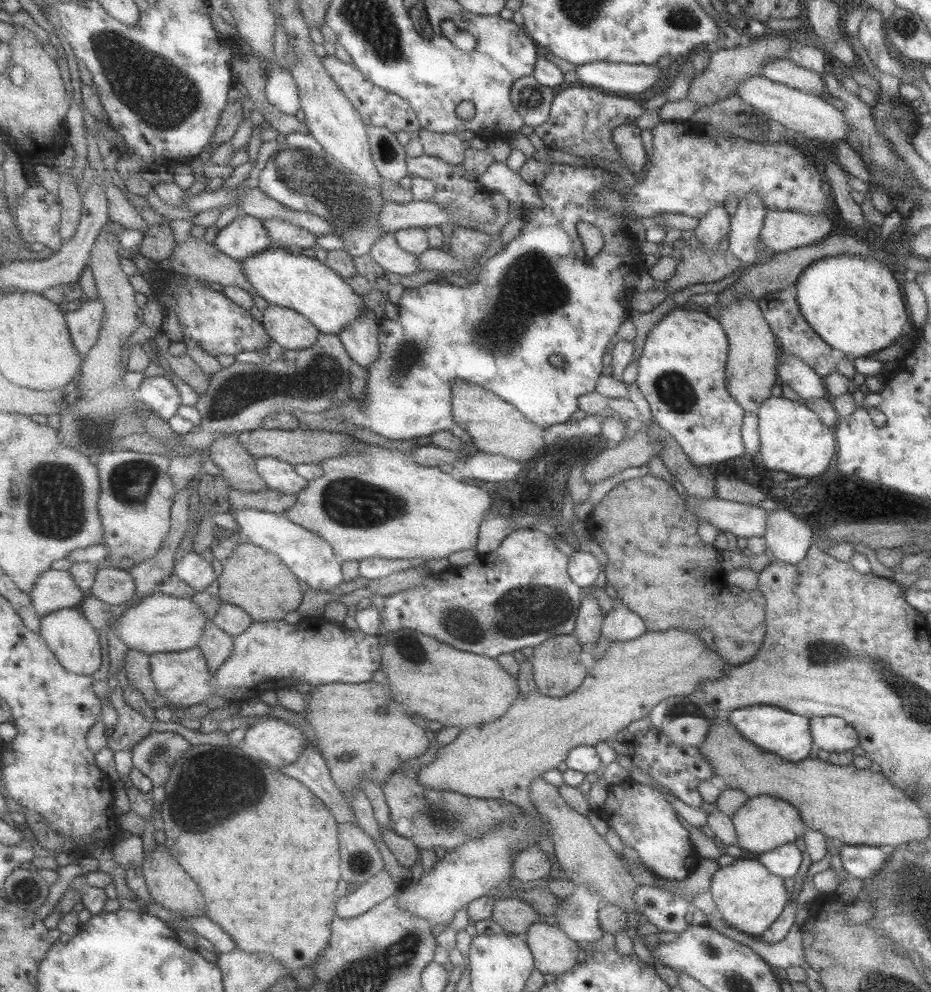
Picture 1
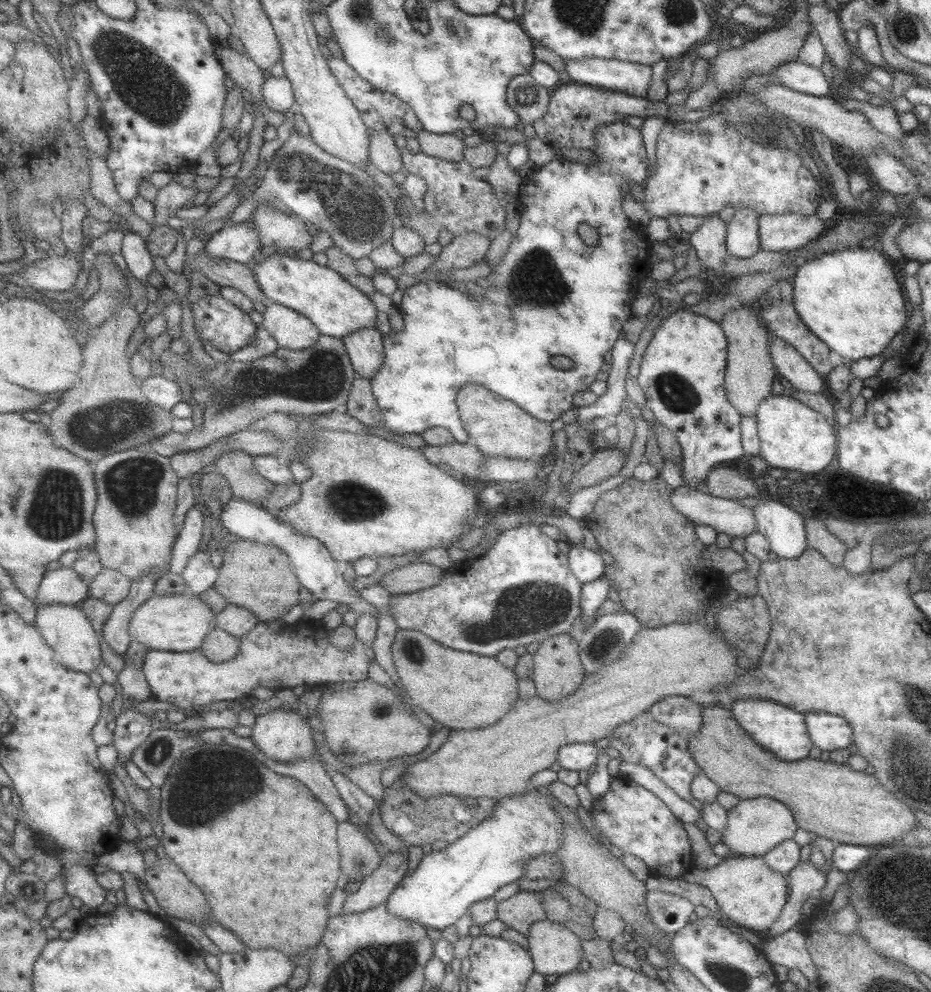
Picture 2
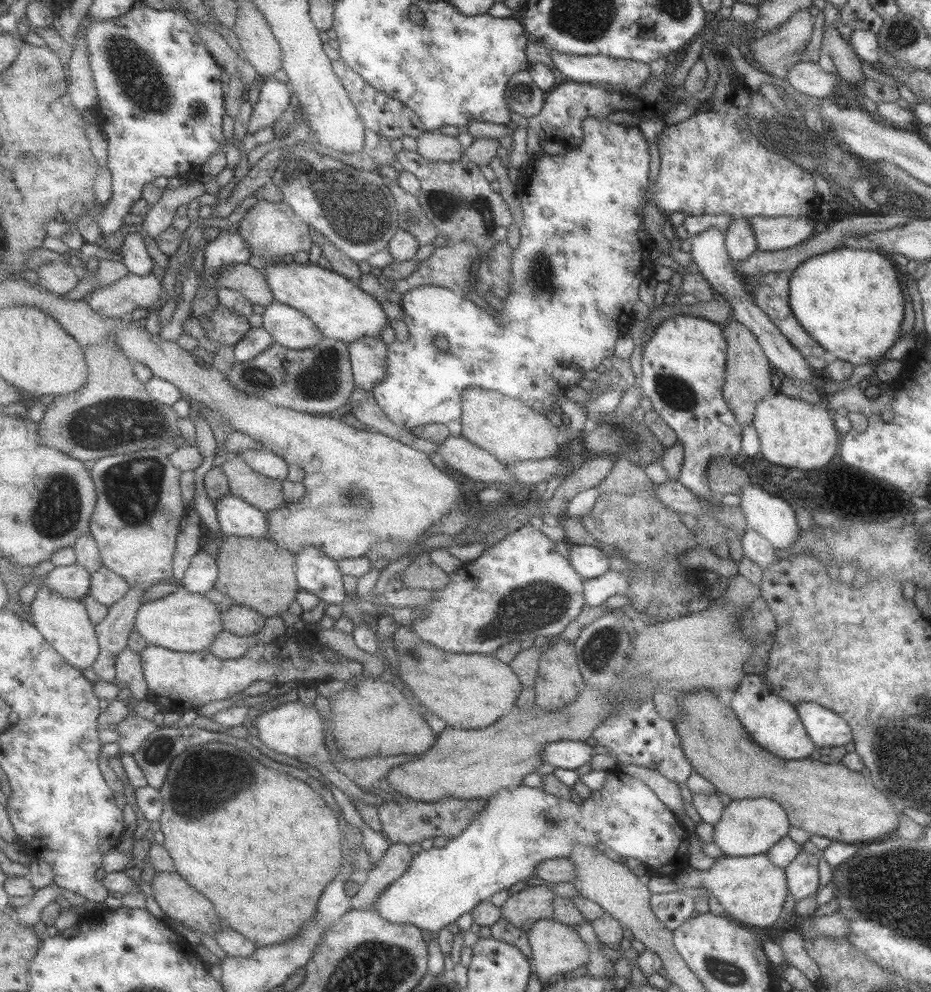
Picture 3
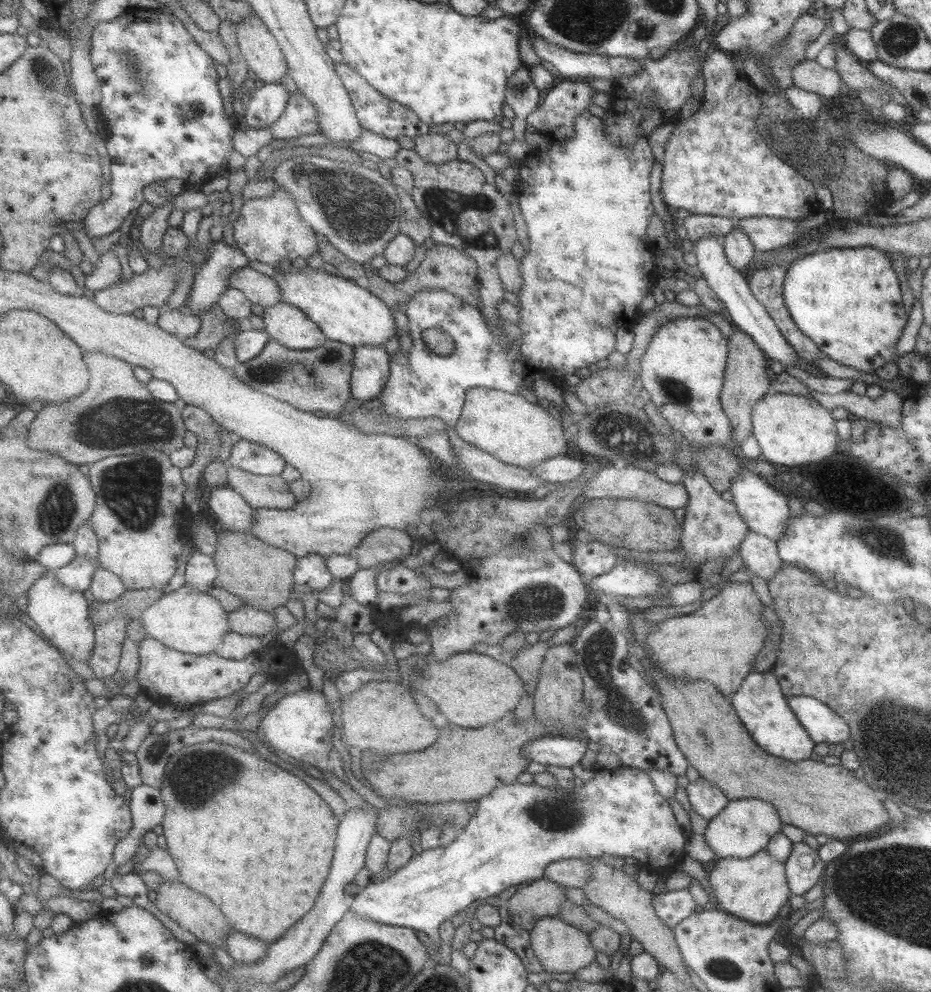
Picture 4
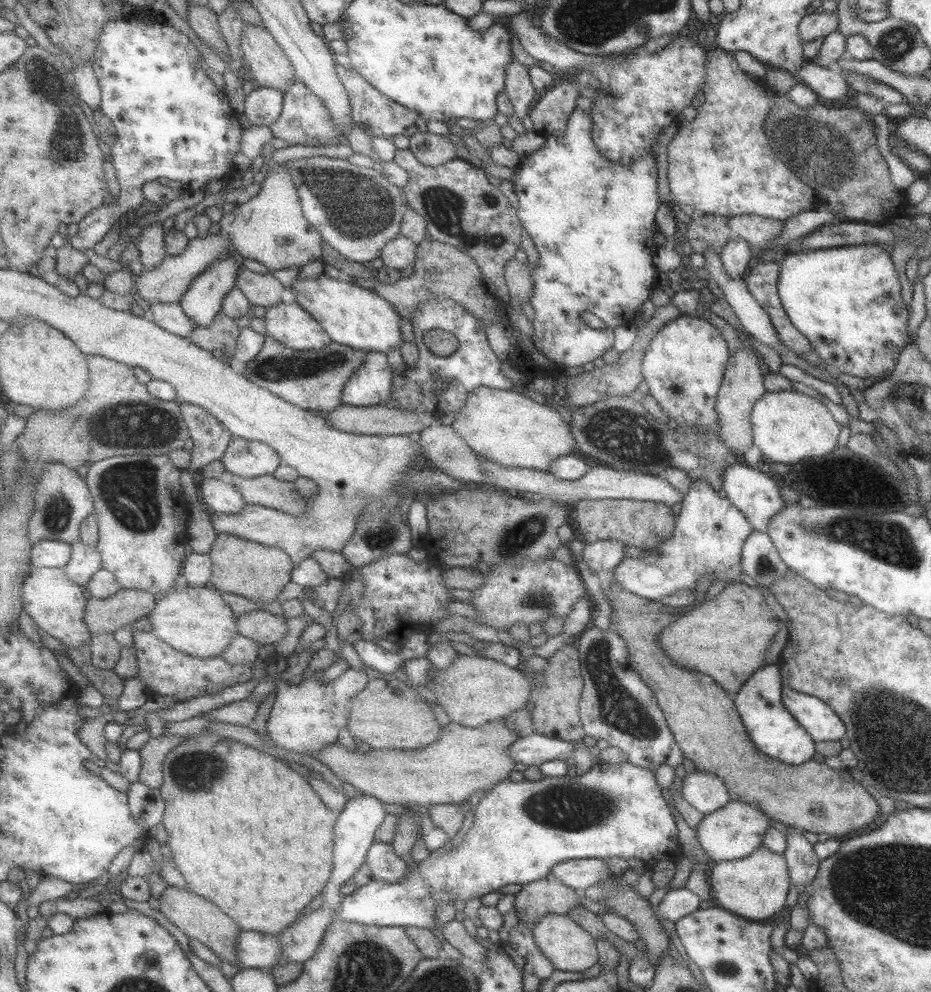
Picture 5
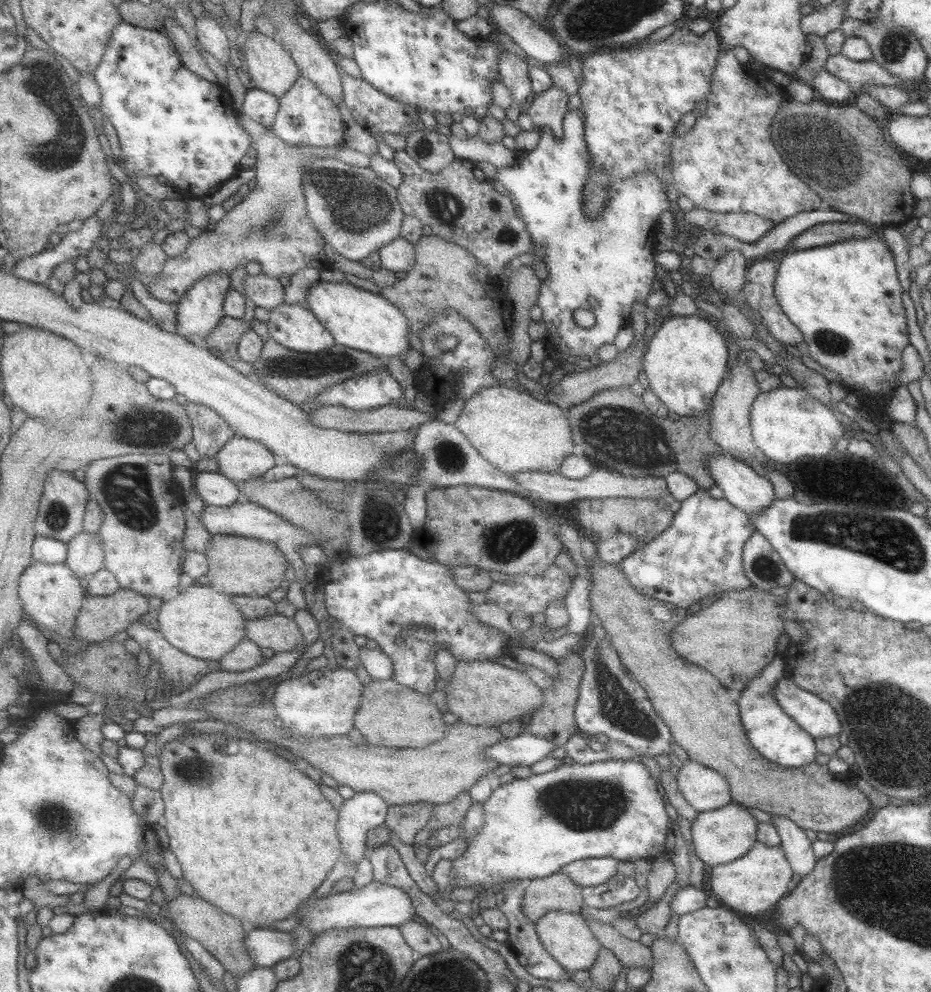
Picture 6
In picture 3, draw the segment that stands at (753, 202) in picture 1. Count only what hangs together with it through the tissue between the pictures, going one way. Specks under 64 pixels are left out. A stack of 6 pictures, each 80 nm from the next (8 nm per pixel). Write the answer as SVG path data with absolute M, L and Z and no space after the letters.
M747 218L732 219L724 231L724 245L732 262L741 262L758 248Z

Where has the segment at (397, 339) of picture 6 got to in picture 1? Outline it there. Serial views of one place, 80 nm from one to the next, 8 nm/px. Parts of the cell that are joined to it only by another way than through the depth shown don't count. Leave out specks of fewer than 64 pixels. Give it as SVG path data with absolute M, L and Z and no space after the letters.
M269 247L241 262L258 295L269 304L285 306L304 314L321 333L339 335L347 325L359 320L366 312L367 297L357 294L344 276L315 257Z

